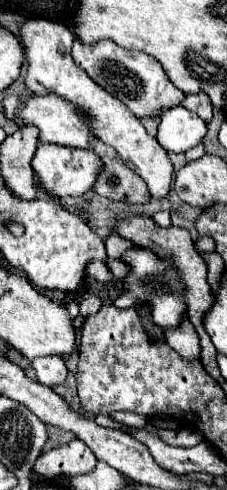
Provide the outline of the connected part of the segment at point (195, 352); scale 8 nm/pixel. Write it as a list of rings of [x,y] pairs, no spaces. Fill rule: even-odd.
[[[186,315],[182,317],[182,321],[176,327],[164,329],[164,337],[166,337],[168,345],[172,345],[172,349],[176,349],[180,353],[180,357],[184,357],[184,359],[192,359],[192,357],[200,355],[200,343],[198,343],[196,329],[192,327],[192,323]]]

